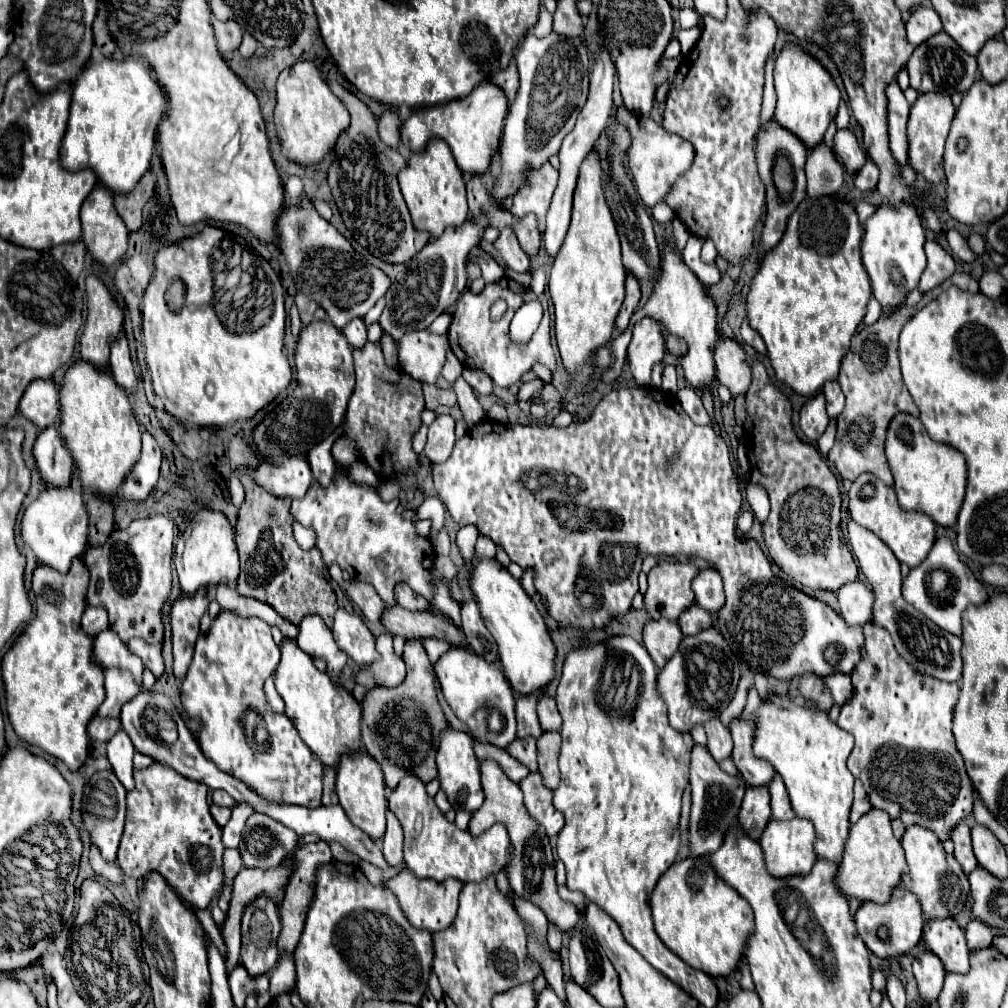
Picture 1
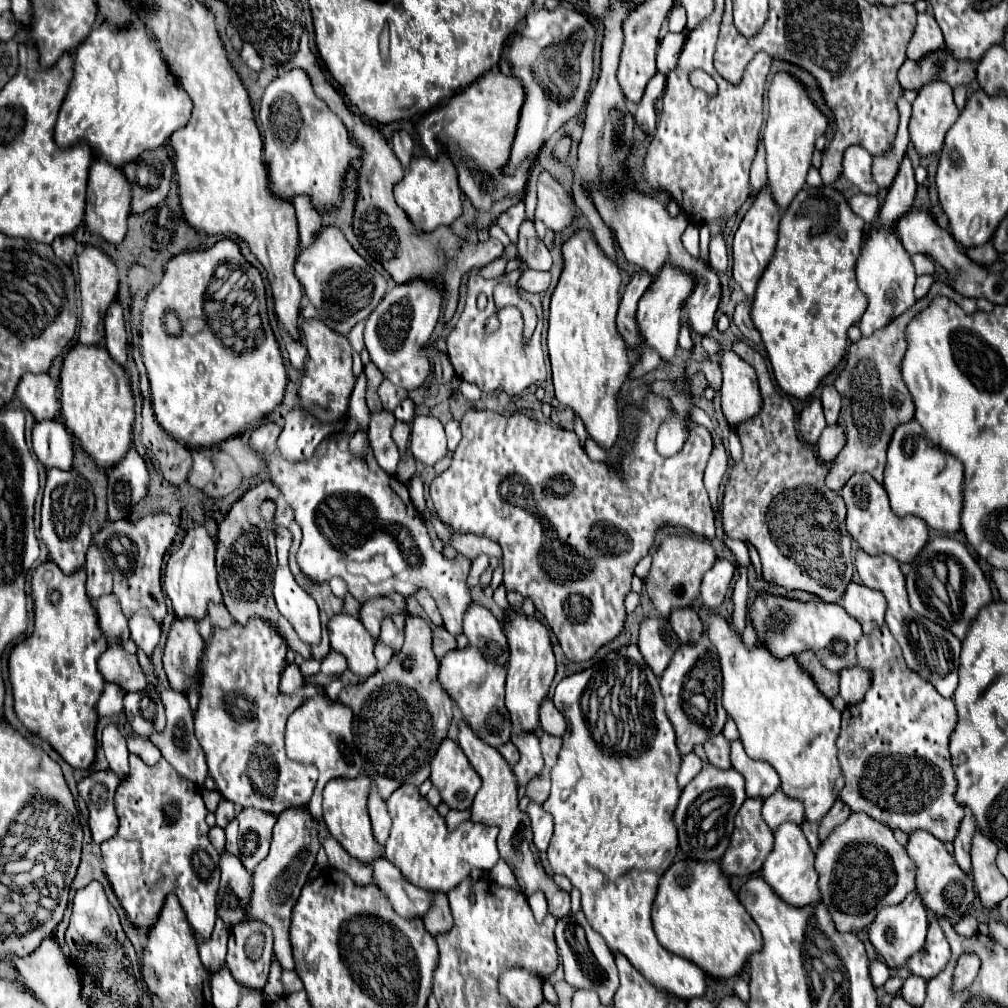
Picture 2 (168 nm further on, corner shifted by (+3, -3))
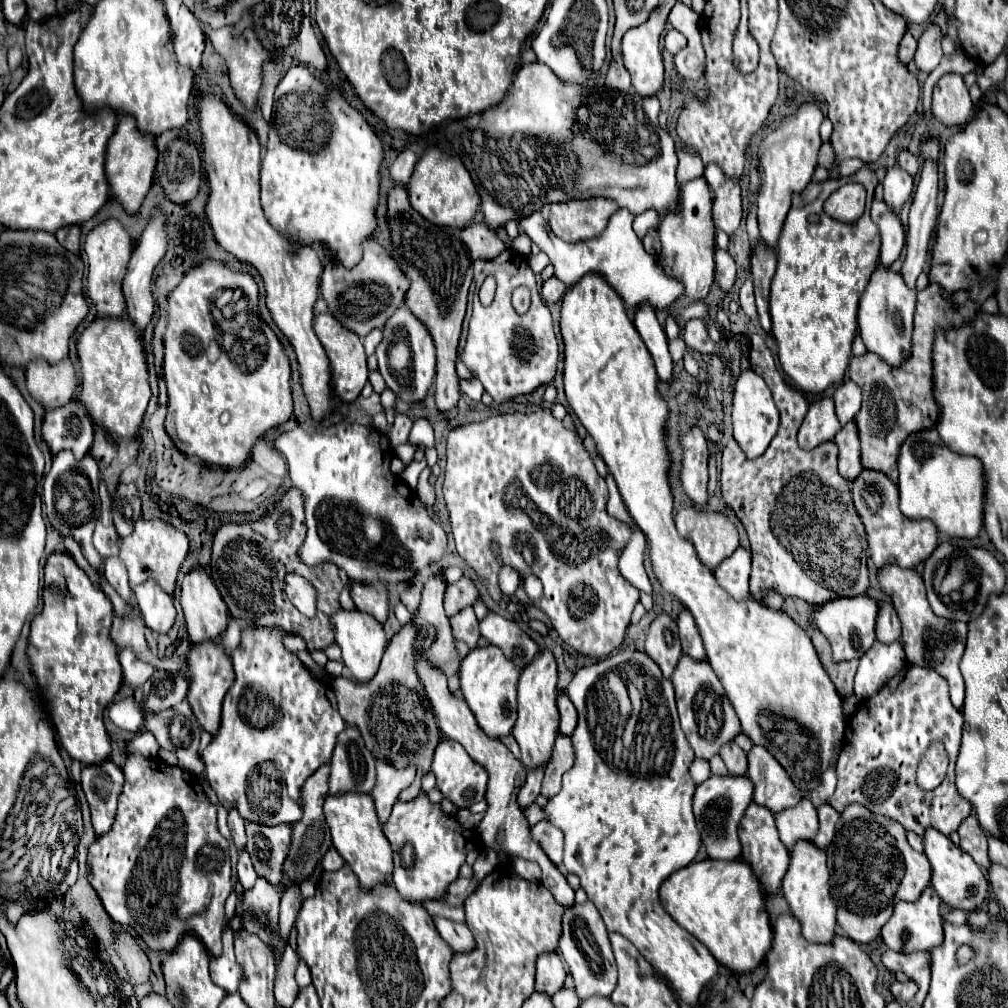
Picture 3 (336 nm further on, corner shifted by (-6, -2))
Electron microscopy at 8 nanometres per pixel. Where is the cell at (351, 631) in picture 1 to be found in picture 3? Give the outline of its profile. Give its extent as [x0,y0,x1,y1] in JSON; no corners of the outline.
[331,610,387,682]

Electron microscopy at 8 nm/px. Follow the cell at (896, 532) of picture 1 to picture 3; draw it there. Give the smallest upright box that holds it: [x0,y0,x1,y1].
[853,470,937,568]

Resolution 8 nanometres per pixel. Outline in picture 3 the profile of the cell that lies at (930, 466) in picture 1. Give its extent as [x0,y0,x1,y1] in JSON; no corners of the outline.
[899,428,983,538]

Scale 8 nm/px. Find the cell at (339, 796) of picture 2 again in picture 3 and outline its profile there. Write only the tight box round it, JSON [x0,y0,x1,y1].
[325,794,393,888]

